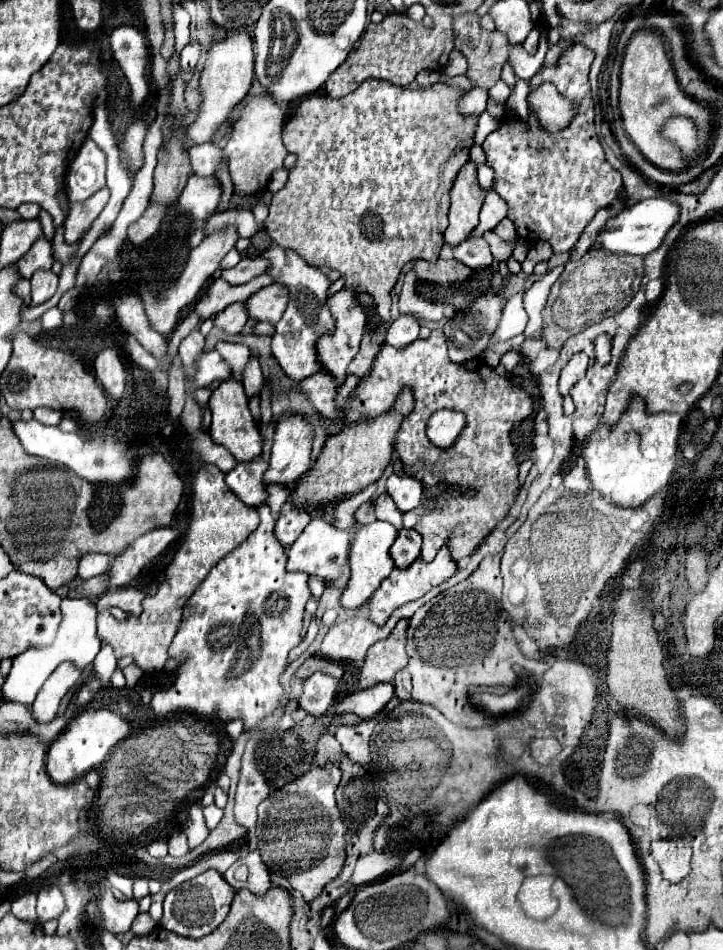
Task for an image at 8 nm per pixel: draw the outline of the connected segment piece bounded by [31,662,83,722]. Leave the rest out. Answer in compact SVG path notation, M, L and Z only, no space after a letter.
M63 662L63 664L57 666L57 670L47 678L45 686L37 694L37 698L33 702L33 708L31 708L33 716L39 722L51 722L55 718L55 712L59 708L61 698L77 682L81 672L83 670L77 668L73 662Z

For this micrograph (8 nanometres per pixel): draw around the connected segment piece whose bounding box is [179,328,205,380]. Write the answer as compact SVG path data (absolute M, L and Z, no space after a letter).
M195 328L179 344L179 354L181 354L181 360L189 374L189 380L193 378L193 360L197 360L197 356L201 356L201 352L203 352L203 342L205 342L205 336L199 332L199 328Z

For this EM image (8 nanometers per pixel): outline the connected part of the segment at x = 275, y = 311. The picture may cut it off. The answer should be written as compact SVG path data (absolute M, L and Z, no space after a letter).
M271 284L251 294L245 300L245 310L247 310L247 316L253 320L277 324L283 316L285 304L287 304L287 292L281 286Z

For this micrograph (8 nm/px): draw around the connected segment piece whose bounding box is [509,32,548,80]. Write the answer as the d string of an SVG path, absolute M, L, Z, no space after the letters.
M542 32L539 49L535 54L529 54L522 45L513 46L509 54L509 61L518 79L528 80L533 77L542 66L548 51L548 34Z

